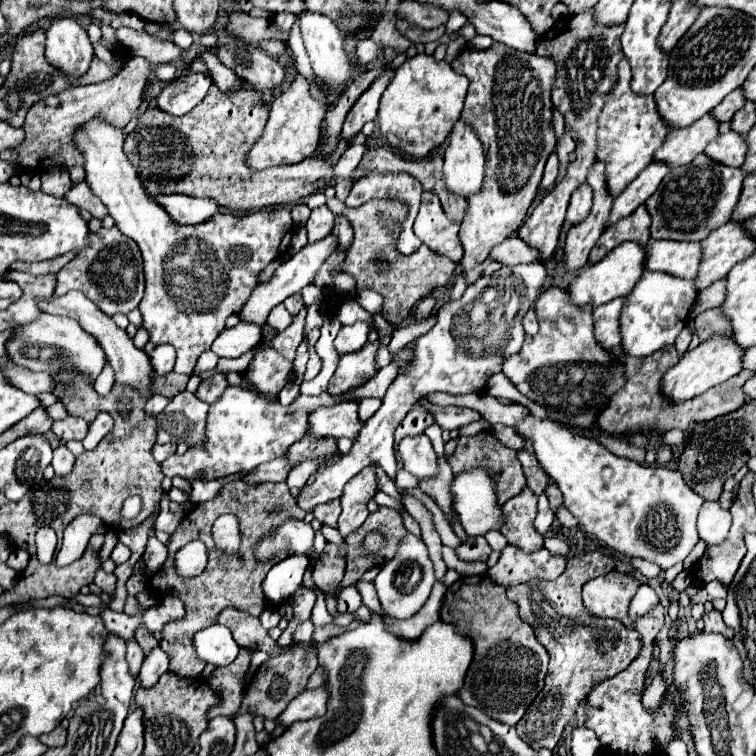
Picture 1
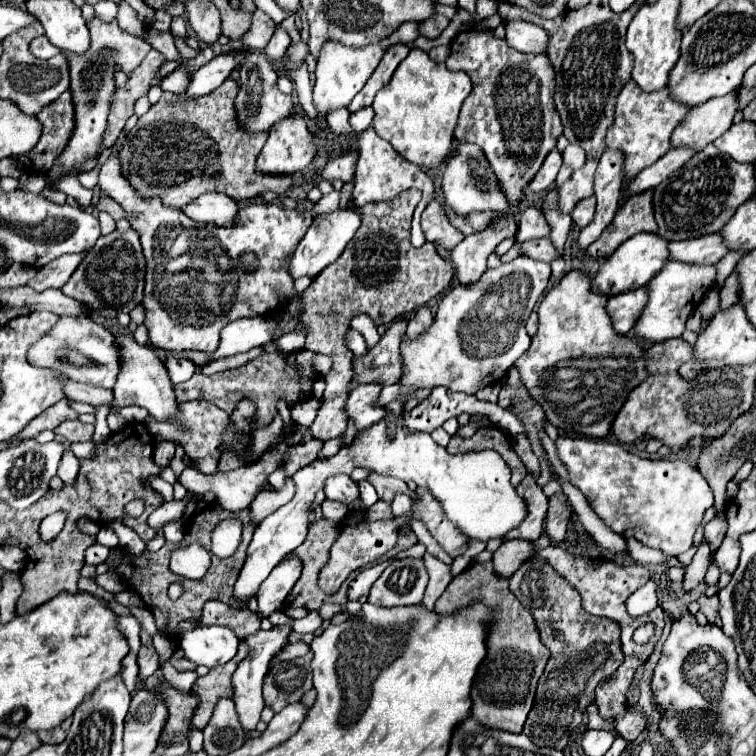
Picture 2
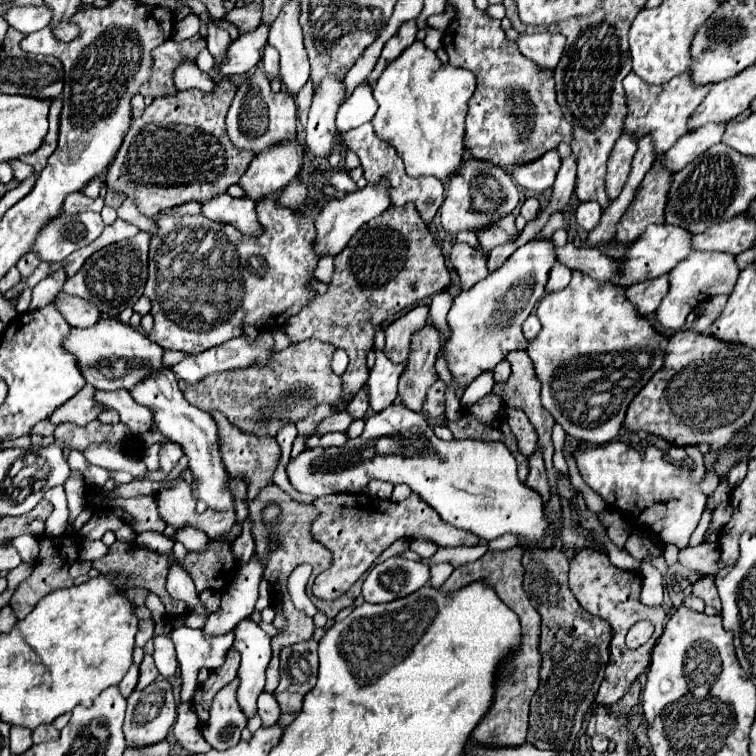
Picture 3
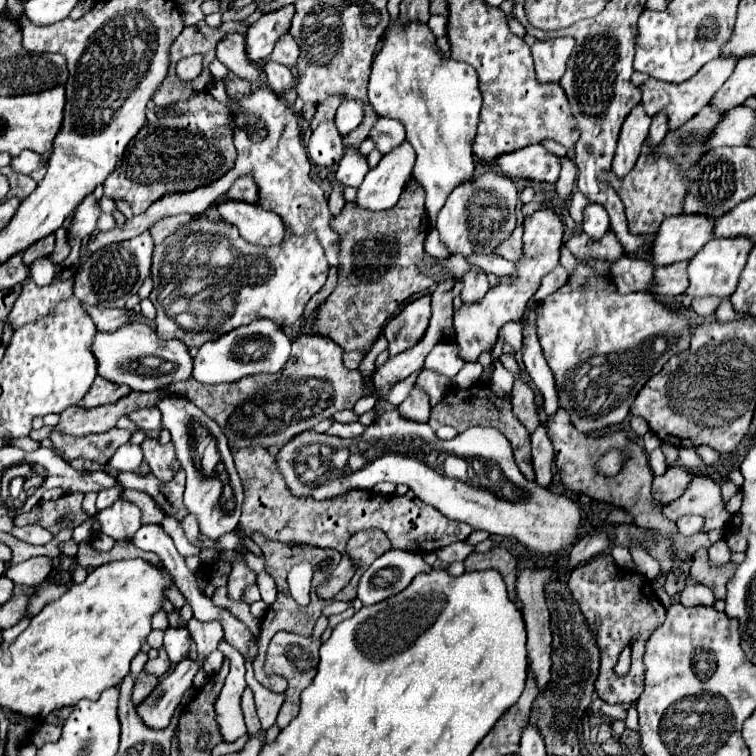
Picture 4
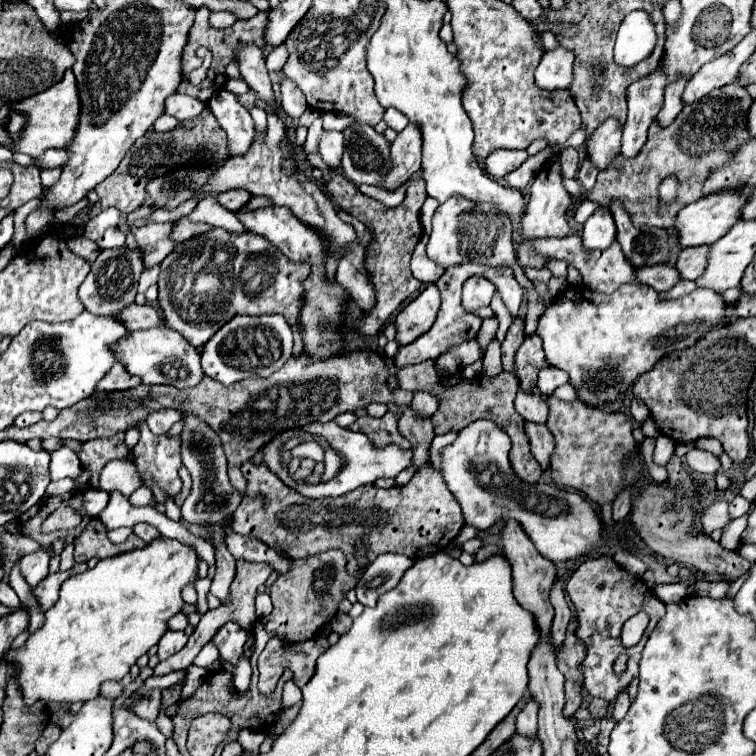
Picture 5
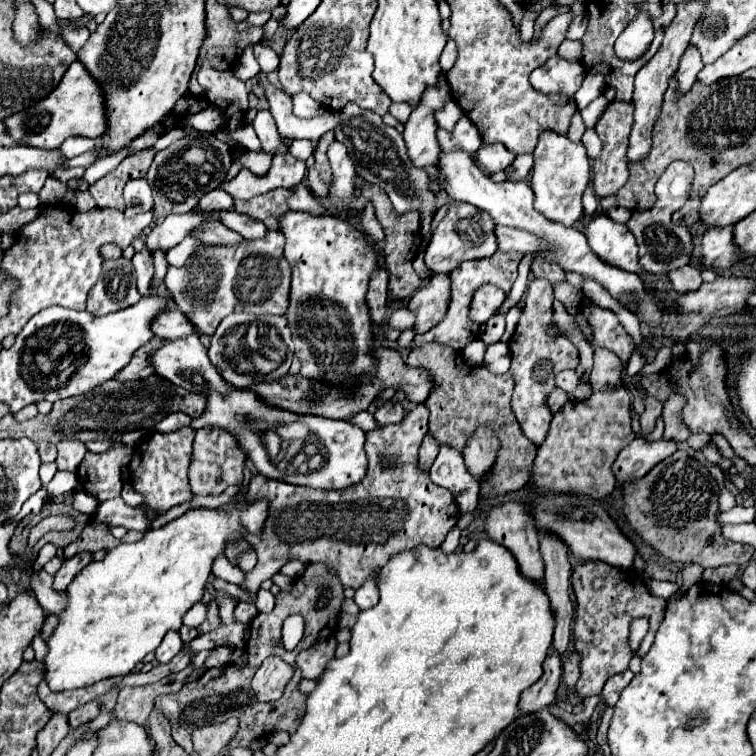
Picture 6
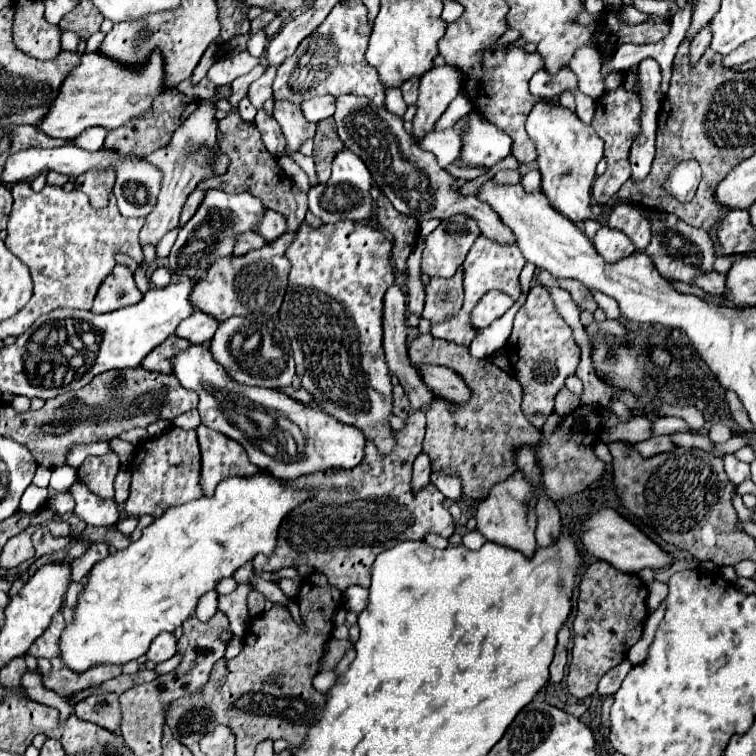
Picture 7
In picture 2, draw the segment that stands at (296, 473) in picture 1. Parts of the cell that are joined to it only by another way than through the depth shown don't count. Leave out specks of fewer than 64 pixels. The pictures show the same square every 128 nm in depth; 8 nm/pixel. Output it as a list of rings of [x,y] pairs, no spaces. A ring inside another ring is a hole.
[[[338,436],[338,438],[324,442],[322,450],[320,450],[320,458],[328,458],[337,454],[342,448],[342,440],[344,440],[344,436]],[[288,478],[286,480],[286,486],[282,490],[262,490],[254,502],[250,504],[250,518],[254,520],[254,524],[260,524],[268,514],[272,514],[274,510],[278,510],[280,506],[288,504],[290,500],[294,498],[294,484],[292,480]]]

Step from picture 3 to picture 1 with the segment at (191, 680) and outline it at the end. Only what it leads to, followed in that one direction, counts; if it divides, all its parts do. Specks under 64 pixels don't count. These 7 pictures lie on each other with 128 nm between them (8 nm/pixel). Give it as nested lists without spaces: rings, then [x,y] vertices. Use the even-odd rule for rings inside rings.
[[[292,554],[280,564],[274,564],[262,584],[266,598],[272,604],[284,604],[296,592],[296,588],[302,586],[308,564],[310,560],[306,554]],[[214,624],[194,634],[194,650],[204,662],[210,662],[214,666],[228,666],[236,660],[240,648],[234,642],[230,630]]]

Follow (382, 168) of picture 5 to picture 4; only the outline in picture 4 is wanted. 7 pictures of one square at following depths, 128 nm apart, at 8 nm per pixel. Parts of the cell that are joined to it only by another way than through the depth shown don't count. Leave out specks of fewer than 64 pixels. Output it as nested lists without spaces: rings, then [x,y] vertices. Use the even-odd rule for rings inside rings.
[[[352,146],[352,148],[346,148],[340,164],[338,164],[338,170],[336,170],[336,180],[344,186],[354,186],[358,188],[364,180],[364,176],[368,174],[368,156],[362,156],[362,152]]]

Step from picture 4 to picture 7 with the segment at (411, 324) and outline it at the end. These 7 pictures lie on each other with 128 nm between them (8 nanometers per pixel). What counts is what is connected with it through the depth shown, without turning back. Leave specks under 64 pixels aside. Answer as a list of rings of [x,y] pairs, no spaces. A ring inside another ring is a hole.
[[[462,266],[448,280],[432,278],[426,286],[426,306],[422,318],[428,318],[432,324],[444,322],[456,316],[464,302],[464,270]]]

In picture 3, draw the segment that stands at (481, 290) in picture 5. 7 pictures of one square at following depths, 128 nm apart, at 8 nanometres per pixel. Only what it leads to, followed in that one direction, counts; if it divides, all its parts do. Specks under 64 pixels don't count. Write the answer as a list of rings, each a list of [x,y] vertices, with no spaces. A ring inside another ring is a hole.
[[[454,244],[452,252],[450,252],[450,262],[458,270],[464,290],[472,288],[476,282],[480,282],[488,276],[486,254],[478,252],[476,248],[472,248],[468,244]]]

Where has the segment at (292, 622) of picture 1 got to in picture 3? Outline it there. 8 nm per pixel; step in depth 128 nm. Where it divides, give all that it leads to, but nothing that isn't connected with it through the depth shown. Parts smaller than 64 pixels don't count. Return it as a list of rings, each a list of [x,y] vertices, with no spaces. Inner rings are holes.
[[[242,620],[232,632],[234,648],[242,654],[238,668],[238,704],[242,712],[252,718],[256,712],[256,698],[264,690],[264,670],[272,656],[270,636],[264,634],[264,630],[252,620]]]

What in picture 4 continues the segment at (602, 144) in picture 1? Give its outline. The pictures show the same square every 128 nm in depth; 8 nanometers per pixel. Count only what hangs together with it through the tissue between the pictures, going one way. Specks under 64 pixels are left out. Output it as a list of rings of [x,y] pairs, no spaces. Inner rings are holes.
[[[722,56],[722,58],[710,60],[708,64],[704,64],[698,70],[696,76],[692,76],[690,80],[686,80],[682,84],[668,84],[668,82],[650,78],[650,76],[640,74],[640,72],[632,74],[632,82],[642,88],[642,104],[646,108],[648,116],[654,116],[656,112],[662,112],[662,108],[664,108],[666,114],[668,114],[668,126],[678,128],[680,124],[684,124],[684,120],[690,120],[690,116],[700,112],[700,108],[704,108],[710,102],[710,98],[716,94],[716,90],[730,78],[738,60],[740,60],[738,56],[728,56],[728,58]]]

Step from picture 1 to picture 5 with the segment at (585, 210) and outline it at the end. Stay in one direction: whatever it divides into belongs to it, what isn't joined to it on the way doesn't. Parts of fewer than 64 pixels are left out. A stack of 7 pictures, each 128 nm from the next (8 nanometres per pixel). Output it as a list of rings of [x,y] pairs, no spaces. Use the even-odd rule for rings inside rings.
[[[608,208],[596,210],[584,222],[582,242],[588,250],[606,250],[616,242],[616,224]]]

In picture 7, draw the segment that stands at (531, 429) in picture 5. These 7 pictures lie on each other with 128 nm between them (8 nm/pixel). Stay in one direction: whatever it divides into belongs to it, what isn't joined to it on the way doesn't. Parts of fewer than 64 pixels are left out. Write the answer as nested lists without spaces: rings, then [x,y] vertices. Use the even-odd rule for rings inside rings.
[[[542,284],[530,288],[524,306],[518,310],[514,330],[506,342],[506,356],[516,372],[516,380],[524,388],[524,414],[540,428],[548,414],[554,412],[554,396],[564,386],[566,378],[576,372],[580,348],[574,342],[572,328],[554,310],[548,290]]]

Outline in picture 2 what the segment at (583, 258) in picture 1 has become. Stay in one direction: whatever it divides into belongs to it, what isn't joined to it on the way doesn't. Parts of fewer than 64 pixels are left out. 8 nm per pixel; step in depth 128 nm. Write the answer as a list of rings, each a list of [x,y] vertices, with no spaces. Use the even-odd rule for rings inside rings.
[[[606,148],[596,170],[596,196],[598,196],[596,216],[592,224],[580,230],[580,236],[578,236],[580,250],[586,250],[602,234],[602,230],[612,222],[618,210],[622,174],[624,174],[624,154],[620,150]]]

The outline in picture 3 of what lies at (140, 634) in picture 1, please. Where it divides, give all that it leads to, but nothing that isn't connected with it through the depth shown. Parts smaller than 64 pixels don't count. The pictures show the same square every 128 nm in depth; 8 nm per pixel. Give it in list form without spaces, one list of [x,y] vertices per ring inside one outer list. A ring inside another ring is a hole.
[[[144,656],[144,662],[140,664],[140,680],[138,680],[138,684],[136,684],[136,690],[142,690],[144,686],[148,686],[150,682],[154,682],[158,678],[158,670],[156,670],[156,666],[154,666],[154,660],[152,660],[152,656]]]

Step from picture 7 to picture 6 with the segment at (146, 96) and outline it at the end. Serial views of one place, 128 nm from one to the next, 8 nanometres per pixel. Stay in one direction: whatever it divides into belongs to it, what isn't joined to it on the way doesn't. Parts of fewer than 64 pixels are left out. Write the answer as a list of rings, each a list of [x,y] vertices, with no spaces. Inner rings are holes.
[[[76,60],[64,74],[64,80],[60,80],[58,88],[48,94],[48,98],[40,100],[40,104],[36,104],[34,108],[28,108],[28,112],[10,116],[8,120],[4,120],[4,124],[8,124],[8,132],[12,132],[14,138],[44,150],[60,148],[66,138],[76,134],[98,138],[108,130],[108,110],[102,86],[94,80],[86,66]]]

